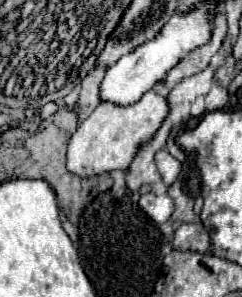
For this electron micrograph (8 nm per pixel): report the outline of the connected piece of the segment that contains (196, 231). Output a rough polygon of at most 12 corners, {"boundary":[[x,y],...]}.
{"boundary":[[182,224],[172,248],[206,254],[210,236],[202,224]]}

